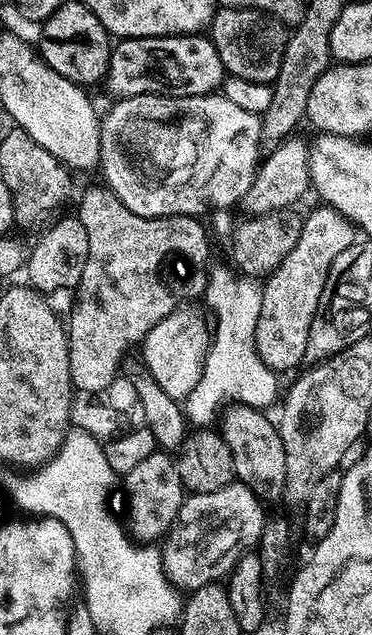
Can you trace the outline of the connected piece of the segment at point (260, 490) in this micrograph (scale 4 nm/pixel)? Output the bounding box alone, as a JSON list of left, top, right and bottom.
[221,405,287,500]

